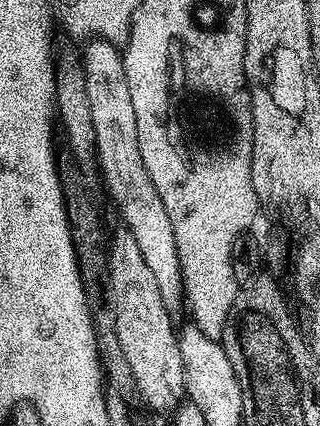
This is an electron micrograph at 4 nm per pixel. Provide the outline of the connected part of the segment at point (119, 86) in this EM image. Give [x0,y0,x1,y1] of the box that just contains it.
[79,38,185,313]

